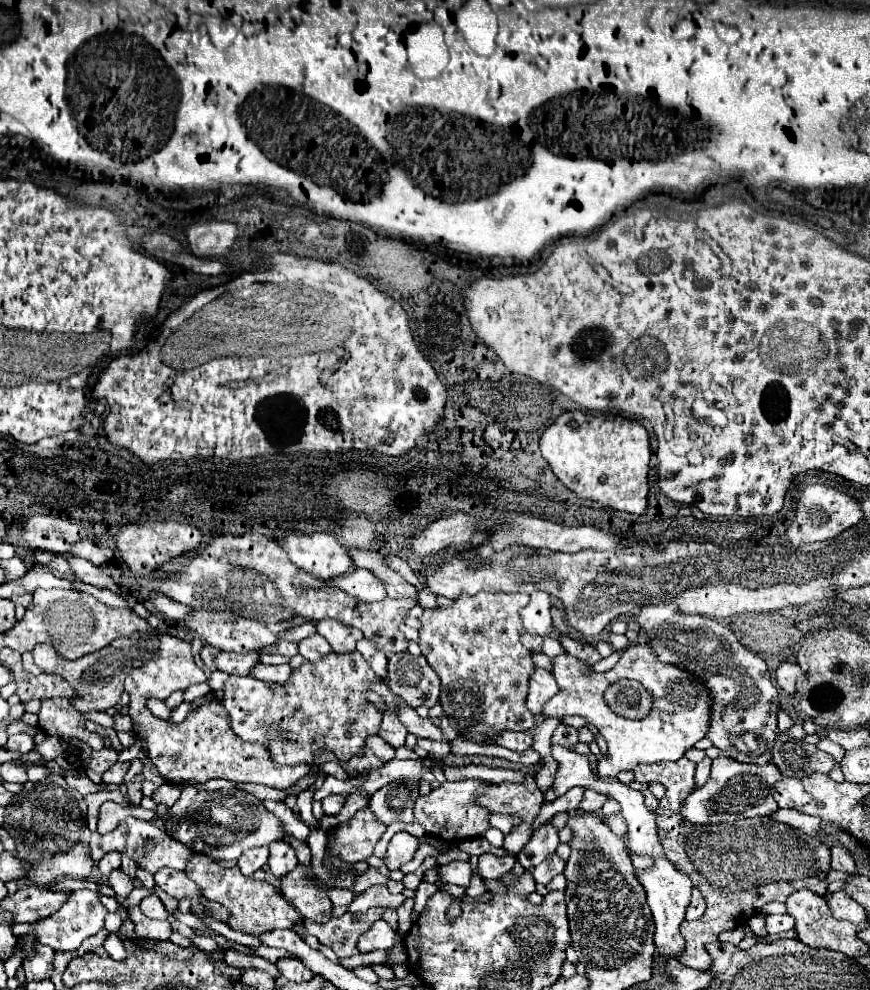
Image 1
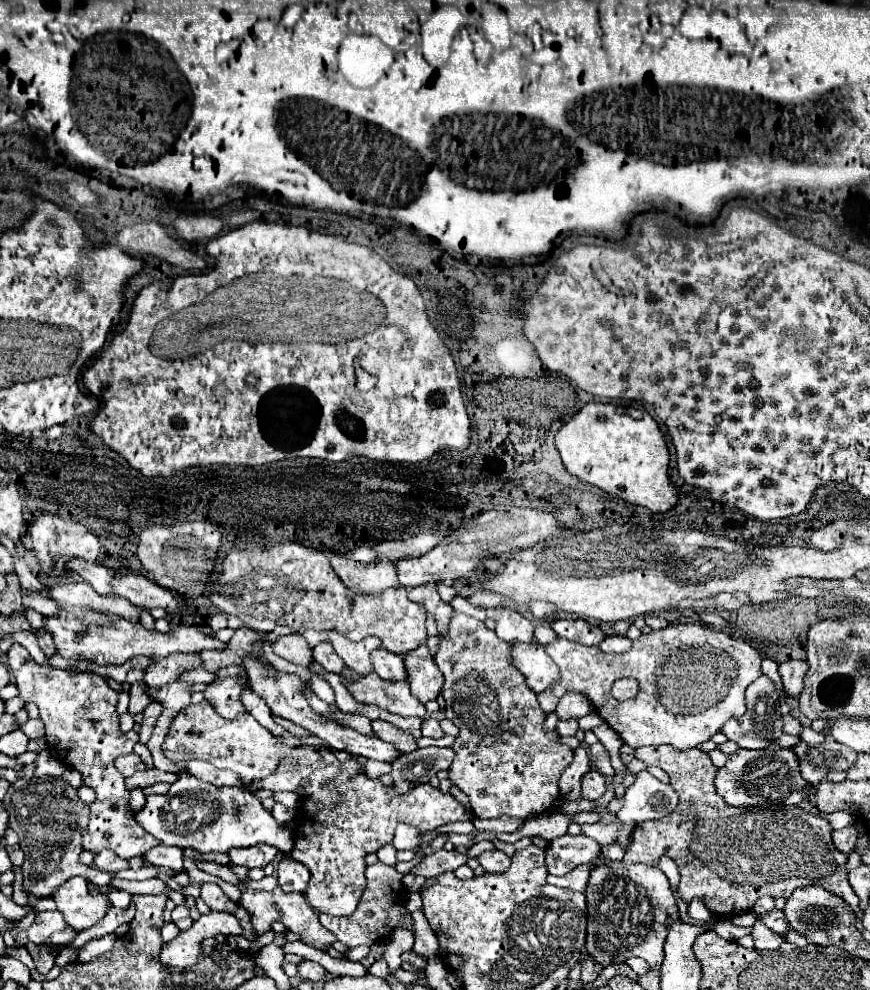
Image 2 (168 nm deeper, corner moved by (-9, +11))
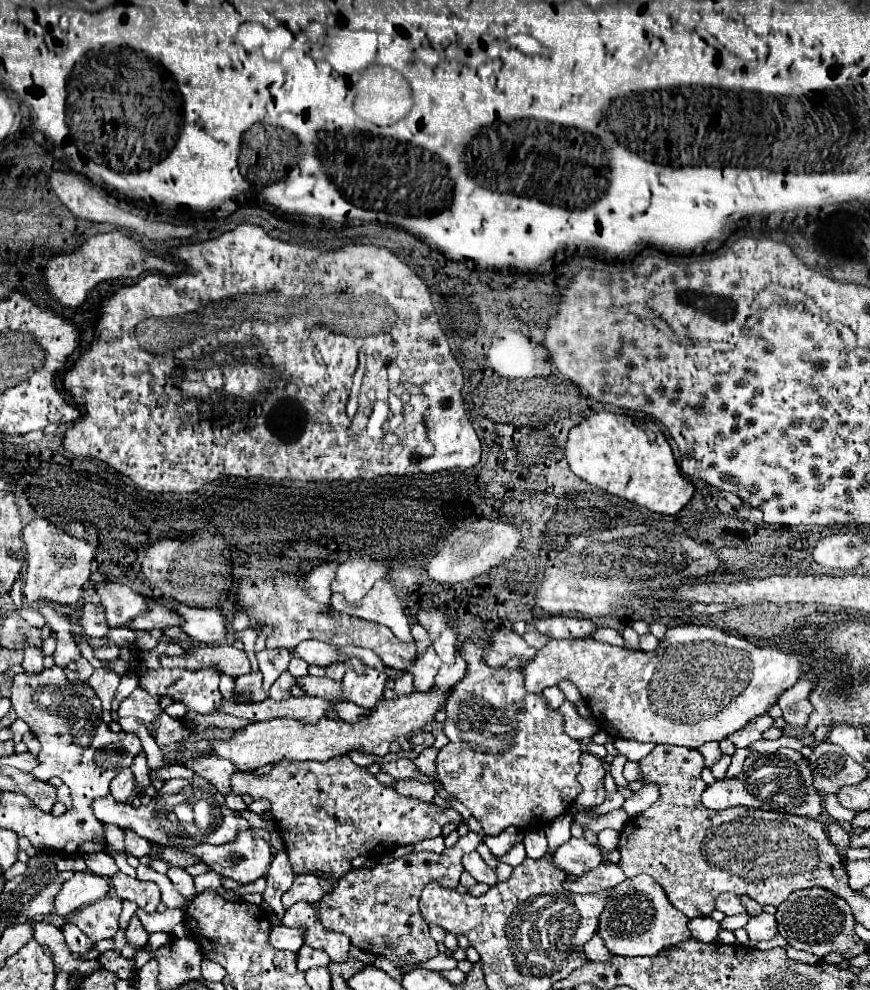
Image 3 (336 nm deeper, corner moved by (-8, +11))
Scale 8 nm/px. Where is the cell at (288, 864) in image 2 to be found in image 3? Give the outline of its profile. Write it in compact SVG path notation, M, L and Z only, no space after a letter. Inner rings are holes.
M299 875L299 877L295 877L293 887L283 895L283 905L285 905L285 909L289 909L293 903L299 903L299 901L315 905L327 893L331 893L331 889L325 889L315 875Z

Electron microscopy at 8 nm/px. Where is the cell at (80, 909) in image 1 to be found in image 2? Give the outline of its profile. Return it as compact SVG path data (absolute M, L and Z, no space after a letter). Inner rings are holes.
M54 909L54 911L38 913L30 929L26 929L26 931L12 931L12 937L16 939L18 945L26 945L28 941L34 941L34 943L46 943L48 937L50 937L52 933L66 931L66 929L70 929L70 925L66 923L62 911Z

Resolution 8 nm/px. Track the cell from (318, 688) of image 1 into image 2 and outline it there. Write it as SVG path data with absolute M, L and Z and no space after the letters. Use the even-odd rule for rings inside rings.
M230 665L218 671L218 679L212 685L208 685L204 697L224 719L234 719L240 713L246 713L246 707L240 701L240 695L246 689L250 689L246 669L242 665Z

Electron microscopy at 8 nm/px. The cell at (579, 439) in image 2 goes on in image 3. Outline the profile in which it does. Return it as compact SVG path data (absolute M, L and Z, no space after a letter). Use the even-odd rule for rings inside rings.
M595 413L591 417L587 417L581 425L573 427L569 431L569 439L567 439L567 463L571 467L571 471L581 477L583 481L587 481L589 485L595 485L599 489L605 489L611 495L617 495L621 499L627 499L639 507L645 507L649 511L661 513L661 515L677 515L693 497L693 483L687 481L675 463L673 451L665 439L665 435L659 431L657 425L649 425L649 431L645 425L635 423L631 417L627 415L615 415L615 413Z

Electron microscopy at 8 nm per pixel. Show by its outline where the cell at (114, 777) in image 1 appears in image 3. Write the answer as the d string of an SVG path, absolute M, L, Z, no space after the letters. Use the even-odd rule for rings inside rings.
M123 769L113 781L111 781L111 795L125 803L133 797L133 789L135 789L135 777L131 773L131 769Z

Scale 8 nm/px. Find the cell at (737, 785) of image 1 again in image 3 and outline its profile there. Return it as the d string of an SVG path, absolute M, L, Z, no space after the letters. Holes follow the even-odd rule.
M779 749L771 755L753 755L743 765L743 771L735 779L721 779L707 787L701 797L703 805L709 809L727 809L727 807L753 807L763 811L777 811L787 815L811 817L817 819L823 813L821 797L813 787L811 769L805 757L795 749Z

